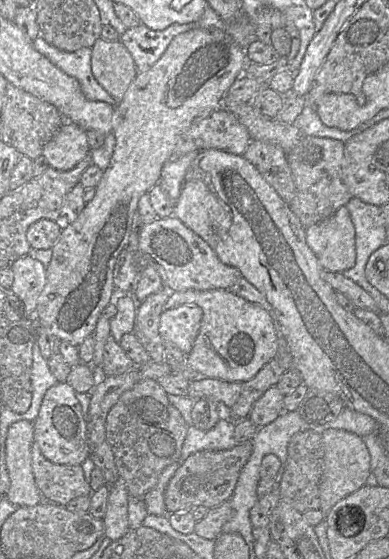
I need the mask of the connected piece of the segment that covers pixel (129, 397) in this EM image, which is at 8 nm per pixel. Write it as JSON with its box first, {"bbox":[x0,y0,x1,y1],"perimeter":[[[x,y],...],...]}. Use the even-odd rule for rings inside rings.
{"bbox":[106,379,188,500],"perimeter":[[[144,379],[123,392],[106,417],[106,442],[110,445],[119,476],[124,480],[131,498],[143,500],[153,489],[161,472],[170,464],[180,462],[181,449],[188,425],[168,400],[167,393],[156,380]]]}

